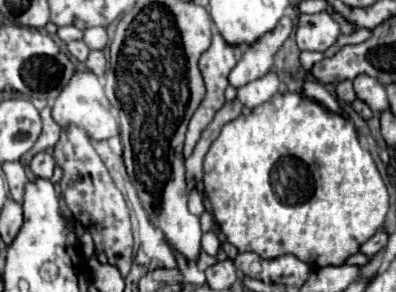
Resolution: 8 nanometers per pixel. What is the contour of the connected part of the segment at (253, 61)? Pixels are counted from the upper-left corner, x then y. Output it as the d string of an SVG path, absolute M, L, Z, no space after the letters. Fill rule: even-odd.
M284 16L274 32L262 36L262 40L248 46L242 54L242 60L230 72L230 78L228 78L230 84L234 88L240 88L240 86L246 86L252 80L262 78L272 68L274 54L282 46L282 42L290 36L292 28L294 28L292 16Z

